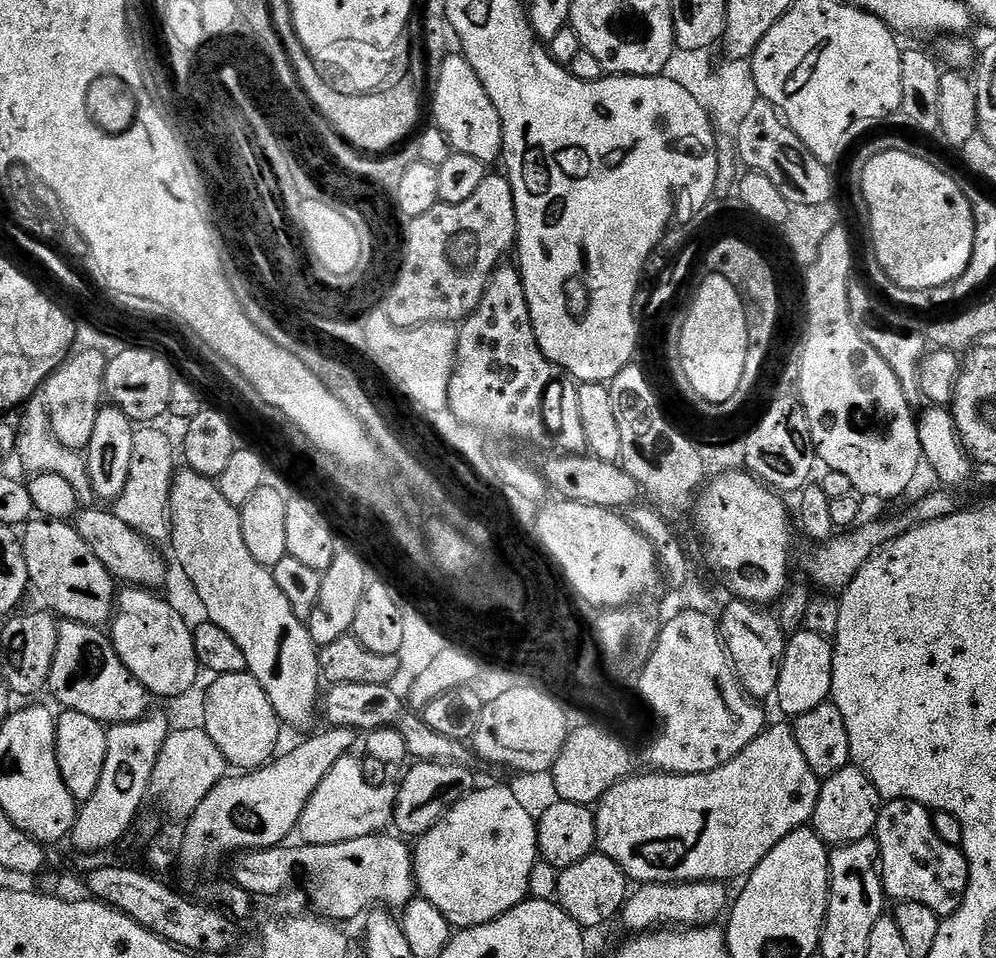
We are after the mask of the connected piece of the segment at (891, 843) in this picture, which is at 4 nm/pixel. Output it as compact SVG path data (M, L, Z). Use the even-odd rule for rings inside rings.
M913 800L887 801L878 814L874 839L880 847L885 897L892 902L930 906L936 916L943 918L952 916L962 906L970 870L963 851L938 838L932 817L929 808Z

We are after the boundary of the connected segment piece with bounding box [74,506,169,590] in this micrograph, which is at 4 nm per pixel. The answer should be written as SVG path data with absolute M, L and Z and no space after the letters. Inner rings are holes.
M104 506L85 507L83 510L77 511L74 516L74 526L78 530L78 534L82 538L82 542L86 542L86 546L90 546L90 550L94 550L94 554L98 558L98 562L102 562L102 566L106 566L106 570L117 581L123 582L128 586L139 586L149 590L156 590L163 585L167 576L169 565L160 557L160 552L153 541L147 537L141 536L122 522L115 514L115 511L108 512Z

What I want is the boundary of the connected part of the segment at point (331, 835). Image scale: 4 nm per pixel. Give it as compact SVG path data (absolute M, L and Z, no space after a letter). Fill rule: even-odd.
M349 754L338 758L330 774L326 774L318 790L314 790L310 802L306 802L298 829L298 836L301 836L299 839L303 843L330 846L338 842L350 842L354 838L383 833L387 829L384 827L393 823L396 788L388 784L380 784L375 788L368 781L363 766L354 757Z

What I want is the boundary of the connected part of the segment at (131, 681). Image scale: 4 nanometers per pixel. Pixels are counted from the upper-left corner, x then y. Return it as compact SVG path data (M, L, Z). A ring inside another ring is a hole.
M64 620L58 627L58 648L54 650L54 666L50 666L50 678L48 679L47 691L56 695L56 700L61 705L61 709L69 712L81 712L87 714L90 718L97 720L99 724L111 726L113 724L129 724L130 722L138 722L149 711L148 700L150 701L150 693L144 689L142 682L138 682L134 678L134 674L130 674L130 670L126 670L126 666L122 662L122 658L118 658L118 654L114 650L111 639L107 635L103 636L100 628L92 628L89 624L82 622L74 622L73 620Z

